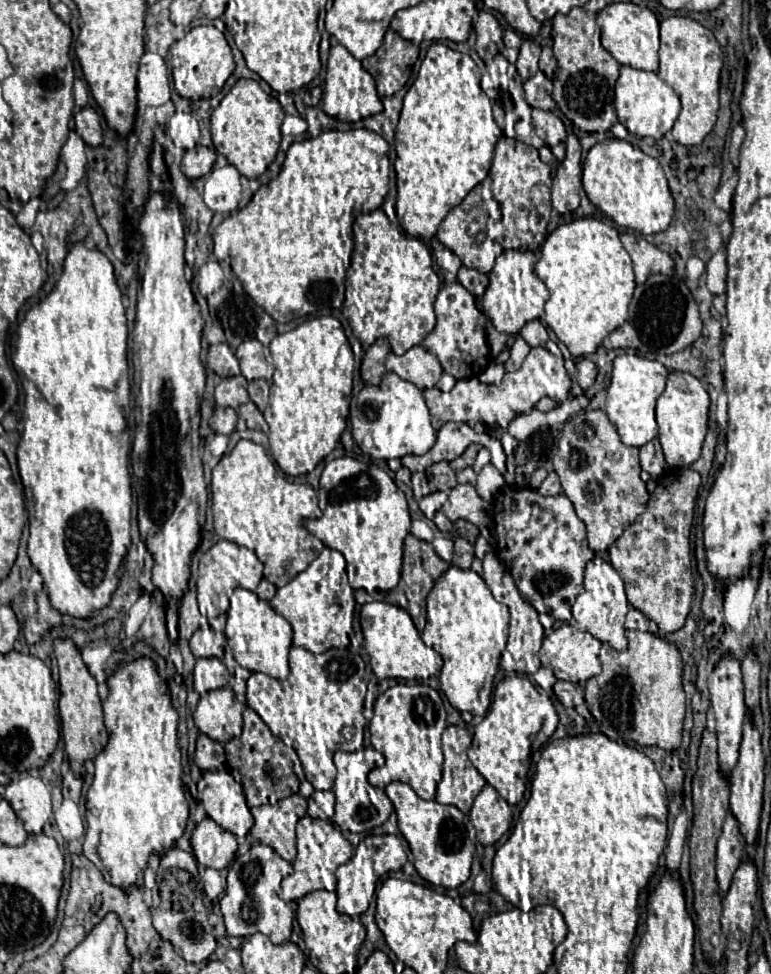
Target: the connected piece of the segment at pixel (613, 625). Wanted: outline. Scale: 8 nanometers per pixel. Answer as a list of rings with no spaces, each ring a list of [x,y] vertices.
[[[596,556],[586,566],[584,576],[584,594],[580,594],[572,606],[572,616],[580,630],[590,632],[600,642],[610,644],[616,650],[624,650],[628,646],[626,634],[624,634],[624,616],[628,612],[628,600],[624,592],[624,582],[620,574],[606,562],[602,556]]]

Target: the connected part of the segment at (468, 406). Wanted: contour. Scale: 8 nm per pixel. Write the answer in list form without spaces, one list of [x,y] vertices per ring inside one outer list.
[[[538,346],[530,350],[530,354],[526,356],[526,360],[516,372],[506,372],[498,386],[484,384],[478,378],[462,378],[454,384],[450,392],[430,388],[424,390],[422,394],[430,410],[434,430],[438,430],[442,424],[452,420],[466,422],[470,428],[474,428],[474,424],[478,422],[484,422],[486,426],[500,426],[506,430],[514,418],[522,414],[530,414],[530,410],[540,398],[548,396],[556,402],[562,402],[568,398],[568,390],[570,390],[570,378],[564,368],[564,358],[556,358],[546,348]]]

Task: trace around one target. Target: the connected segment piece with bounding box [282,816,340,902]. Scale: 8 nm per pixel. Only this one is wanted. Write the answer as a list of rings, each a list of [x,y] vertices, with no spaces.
[[[304,816],[298,826],[296,826],[296,836],[298,836],[298,856],[294,860],[294,872],[284,878],[282,882],[282,900],[284,902],[294,902],[294,900],[300,900],[304,898],[306,894],[314,892],[314,890],[328,890],[328,892],[334,892],[336,890],[336,868],[340,866],[334,856],[330,852],[326,852],[322,846],[326,842],[326,832],[324,828],[320,826],[320,820],[314,820],[310,816]]]

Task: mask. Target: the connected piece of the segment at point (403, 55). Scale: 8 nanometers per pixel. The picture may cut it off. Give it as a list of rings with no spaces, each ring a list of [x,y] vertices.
[[[388,30],[382,46],[372,56],[364,58],[362,66],[376,80],[378,96],[384,98],[404,88],[416,60],[418,48],[394,30]]]

